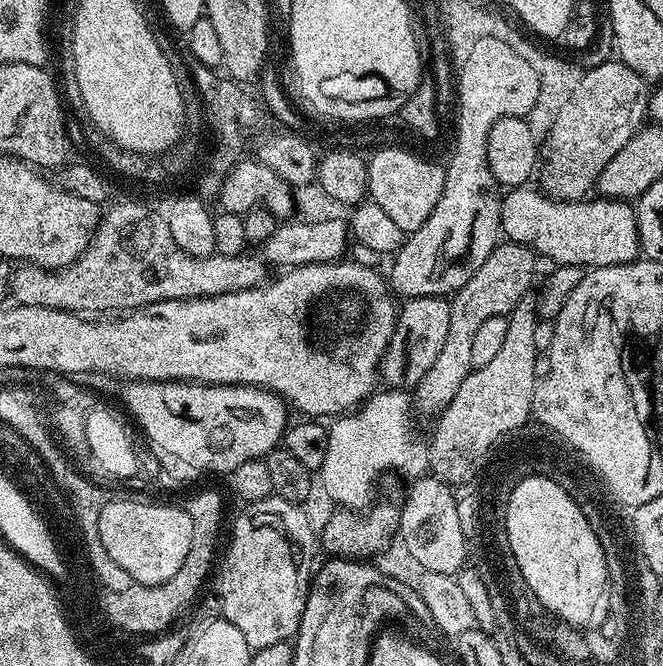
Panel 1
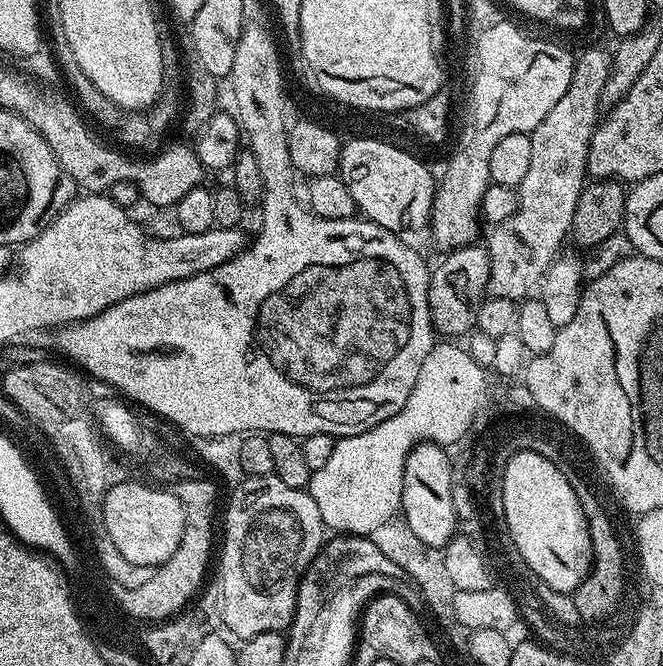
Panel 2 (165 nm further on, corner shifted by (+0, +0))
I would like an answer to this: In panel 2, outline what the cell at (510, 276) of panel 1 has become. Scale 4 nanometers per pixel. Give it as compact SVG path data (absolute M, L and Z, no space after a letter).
M588 48L581 56L577 55L572 65L570 86L566 86L566 94L562 94L562 98L551 107L546 118L543 118L530 133L530 167L526 169L526 175L523 176L516 194L516 212L495 225L486 241L490 258L488 296L510 298L517 302L529 299L539 289L540 281L544 279L553 260L561 255L564 240L566 244L572 230L574 210L578 210L578 198L586 183L588 146L598 123L598 112L600 108L602 110L602 90L606 86L611 69L612 58L609 49Z

